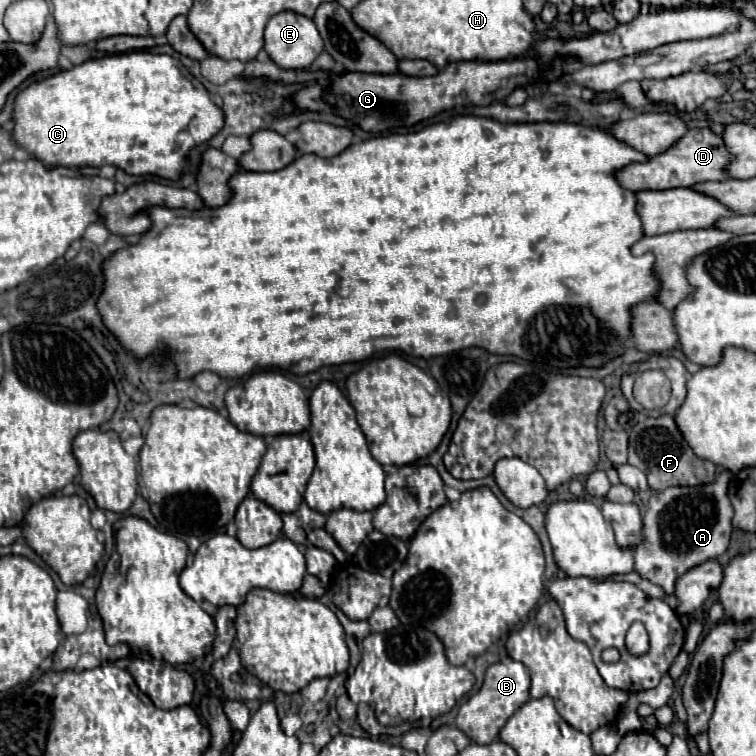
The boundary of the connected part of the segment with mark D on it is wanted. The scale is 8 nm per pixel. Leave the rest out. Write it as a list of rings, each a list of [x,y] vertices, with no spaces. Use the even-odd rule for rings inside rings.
[[[694,128],[676,142],[676,146],[670,146],[664,150],[664,154],[650,156],[648,162],[632,162],[620,170],[616,170],[614,178],[620,182],[620,186],[638,192],[638,190],[668,190],[668,188],[690,188],[698,182],[706,180],[726,180],[726,164],[732,160],[732,154],[724,148],[722,136],[714,134],[708,128]]]

